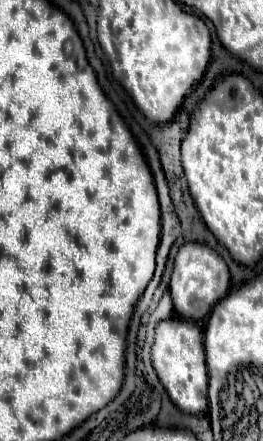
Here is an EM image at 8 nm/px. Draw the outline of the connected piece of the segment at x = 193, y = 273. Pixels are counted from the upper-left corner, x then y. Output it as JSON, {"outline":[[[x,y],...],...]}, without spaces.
{"outline":[[[190,242],[178,250],[172,280],[170,280],[170,296],[174,302],[174,310],[178,318],[190,322],[206,320],[210,308],[222,300],[230,290],[230,272],[220,254],[210,250],[206,244]]]}

